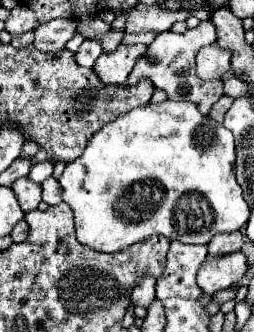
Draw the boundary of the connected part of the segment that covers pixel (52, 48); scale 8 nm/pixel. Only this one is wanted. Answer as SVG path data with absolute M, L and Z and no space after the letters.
M53 19L37 25L35 29L35 49L45 53L59 53L65 49L67 41L75 35L77 25L73 19Z

